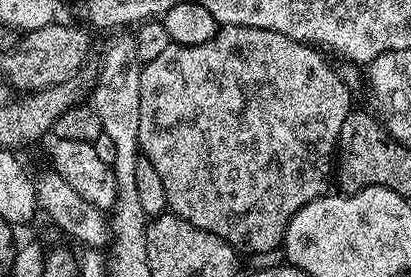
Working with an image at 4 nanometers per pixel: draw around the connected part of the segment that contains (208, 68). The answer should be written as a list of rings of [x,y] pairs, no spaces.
[[[221,26],[212,40],[206,41],[200,45],[182,45],[173,43],[161,53],[160,56],[154,57],[154,61],[143,64],[140,68],[140,112],[138,113],[138,141],[140,142],[140,154],[143,158],[150,161],[150,165],[154,165],[158,177],[162,177],[162,185],[166,189],[166,201],[168,202],[171,214],[178,215],[180,218],[190,221],[190,225],[194,225],[198,229],[206,229],[206,233],[214,233],[214,237],[222,237],[222,241],[226,241],[233,247],[237,253],[247,253],[248,255],[257,255],[258,253],[266,253],[267,251],[277,250],[283,244],[284,234],[290,225],[290,221],[294,217],[294,213],[298,213],[298,209],[302,209],[306,205],[310,205],[310,201],[320,198],[329,190],[328,178],[331,180],[334,175],[334,156],[338,151],[340,142],[340,134],[342,133],[342,121],[346,121],[348,114],[354,110],[352,103],[352,91],[344,84],[344,79],[323,59],[325,56],[321,54],[317,48],[300,43],[296,39],[286,37],[277,31],[270,29],[258,29],[257,27],[225,27]]]

